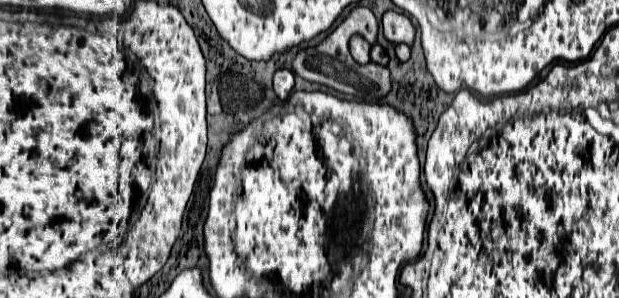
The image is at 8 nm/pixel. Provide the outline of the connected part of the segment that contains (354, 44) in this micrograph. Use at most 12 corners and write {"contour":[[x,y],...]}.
{"contour":[[352,35],[350,53],[356,63],[368,63],[370,43]]}

